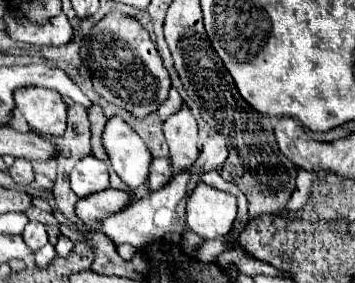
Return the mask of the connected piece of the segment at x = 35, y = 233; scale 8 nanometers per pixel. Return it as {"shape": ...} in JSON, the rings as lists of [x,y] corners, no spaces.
{"shape":[[[28,222],[28,226],[26,226],[26,230],[24,230],[22,236],[24,236],[26,244],[32,248],[32,252],[48,244],[46,228],[44,228],[44,224],[40,224],[40,222]]]}

